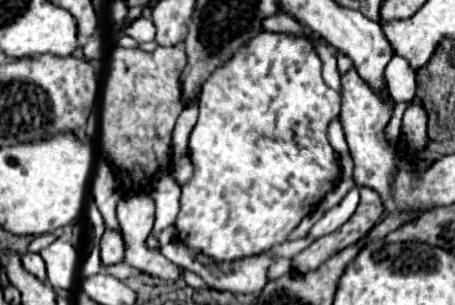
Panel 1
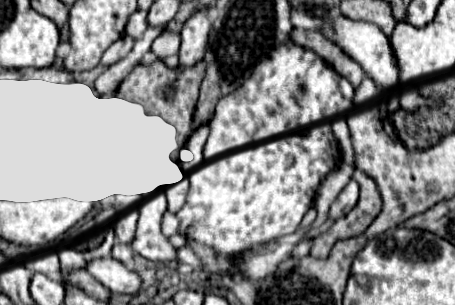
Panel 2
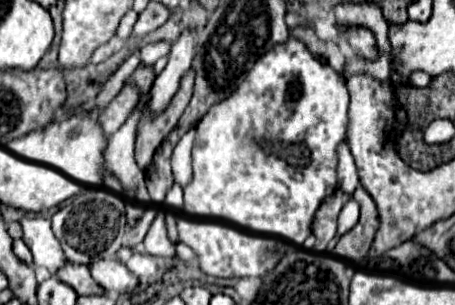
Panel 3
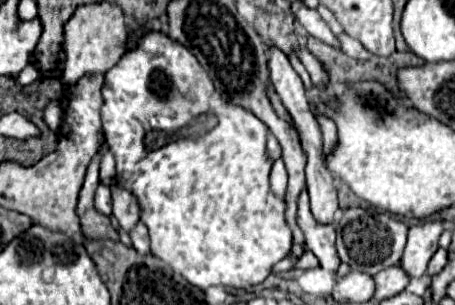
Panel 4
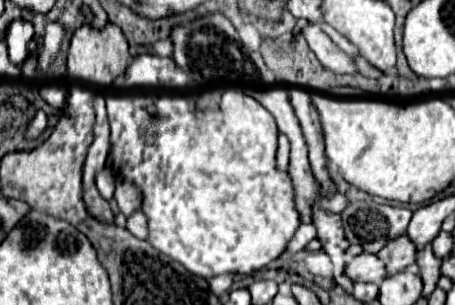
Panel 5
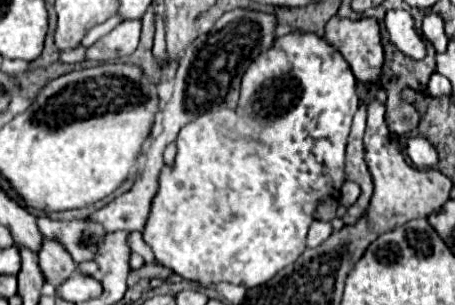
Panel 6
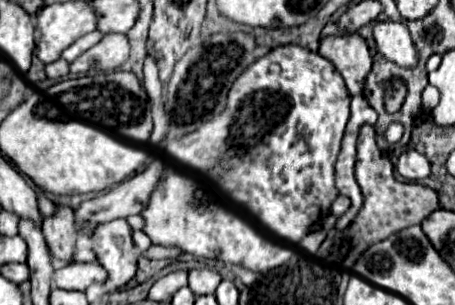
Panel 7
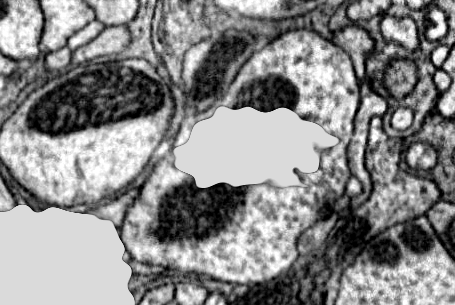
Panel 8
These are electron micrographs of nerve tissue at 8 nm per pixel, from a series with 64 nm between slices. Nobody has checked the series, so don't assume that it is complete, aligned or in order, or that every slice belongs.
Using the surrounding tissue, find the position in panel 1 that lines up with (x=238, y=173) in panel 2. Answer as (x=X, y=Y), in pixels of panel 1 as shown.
(x=233, y=185)

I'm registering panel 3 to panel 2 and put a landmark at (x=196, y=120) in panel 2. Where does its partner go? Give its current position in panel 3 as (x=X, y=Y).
(x=189, y=113)

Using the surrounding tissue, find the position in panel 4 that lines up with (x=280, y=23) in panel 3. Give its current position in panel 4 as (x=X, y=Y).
(x=172, y=16)

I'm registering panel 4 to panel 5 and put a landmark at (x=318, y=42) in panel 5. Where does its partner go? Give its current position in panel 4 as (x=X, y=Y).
(x=319, y=27)

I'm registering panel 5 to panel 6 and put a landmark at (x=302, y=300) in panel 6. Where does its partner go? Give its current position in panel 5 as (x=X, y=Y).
(x=152, y=291)

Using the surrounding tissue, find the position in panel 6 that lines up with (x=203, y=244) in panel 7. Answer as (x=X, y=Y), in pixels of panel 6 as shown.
(x=189, y=263)

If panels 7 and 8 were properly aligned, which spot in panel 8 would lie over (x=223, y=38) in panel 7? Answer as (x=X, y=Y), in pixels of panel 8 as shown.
(x=232, y=25)

